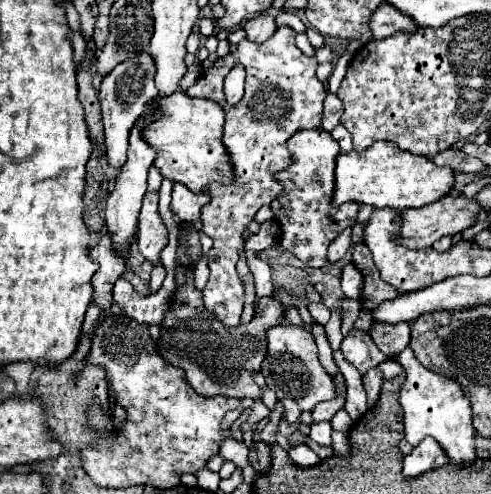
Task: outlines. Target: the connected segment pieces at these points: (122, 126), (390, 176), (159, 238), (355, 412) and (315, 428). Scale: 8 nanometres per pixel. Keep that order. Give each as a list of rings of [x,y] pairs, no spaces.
[[[140,51],[136,59],[124,61],[118,67],[114,67],[104,79],[100,87],[100,107],[102,107],[102,121],[104,121],[104,141],[106,141],[106,155],[108,163],[116,169],[120,169],[126,163],[126,151],[128,151],[128,135],[134,123],[144,115],[146,105],[158,95],[158,89],[154,85],[154,59],[146,51]]]
[[[376,141],[366,151],[338,153],[334,169],[334,195],[332,203],[342,205],[348,201],[370,205],[374,209],[410,209],[424,207],[450,193],[454,171],[450,167],[436,167],[428,157],[400,151],[396,145]]]
[[[148,191],[138,217],[138,249],[152,263],[160,265],[160,253],[168,245],[168,231],[158,215],[158,191]]]
[[[334,351],[334,361],[346,381],[346,413],[352,417],[352,421],[358,421],[366,411],[368,411],[368,403],[366,403],[366,393],[362,387],[362,375],[358,375],[358,369],[352,367],[350,363],[346,363],[342,351]]]
[[[312,423],[310,425],[310,439],[320,445],[330,445],[330,433],[332,433],[330,423]]]

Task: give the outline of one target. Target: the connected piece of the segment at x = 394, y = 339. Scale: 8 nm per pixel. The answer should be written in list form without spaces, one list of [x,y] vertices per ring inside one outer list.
[[[374,323],[370,335],[384,355],[396,359],[396,355],[408,347],[410,323]]]

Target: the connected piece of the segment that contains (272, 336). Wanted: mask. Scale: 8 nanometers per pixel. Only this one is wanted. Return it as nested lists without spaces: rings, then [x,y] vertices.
[[[282,323],[270,327],[266,331],[266,339],[268,339],[268,351],[260,371],[266,377],[266,385],[276,393],[278,401],[284,405],[286,409],[284,417],[288,423],[296,423],[304,411],[312,411],[318,403],[328,401],[336,395],[330,375],[322,369],[318,361],[318,349],[308,329]]]

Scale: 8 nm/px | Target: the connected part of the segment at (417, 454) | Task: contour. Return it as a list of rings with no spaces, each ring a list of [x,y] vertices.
[[[426,437],[420,445],[416,445],[412,449],[412,453],[408,453],[404,457],[404,475],[406,477],[418,477],[426,471],[438,469],[442,465],[446,465],[450,459],[446,455],[446,451],[430,437]]]

